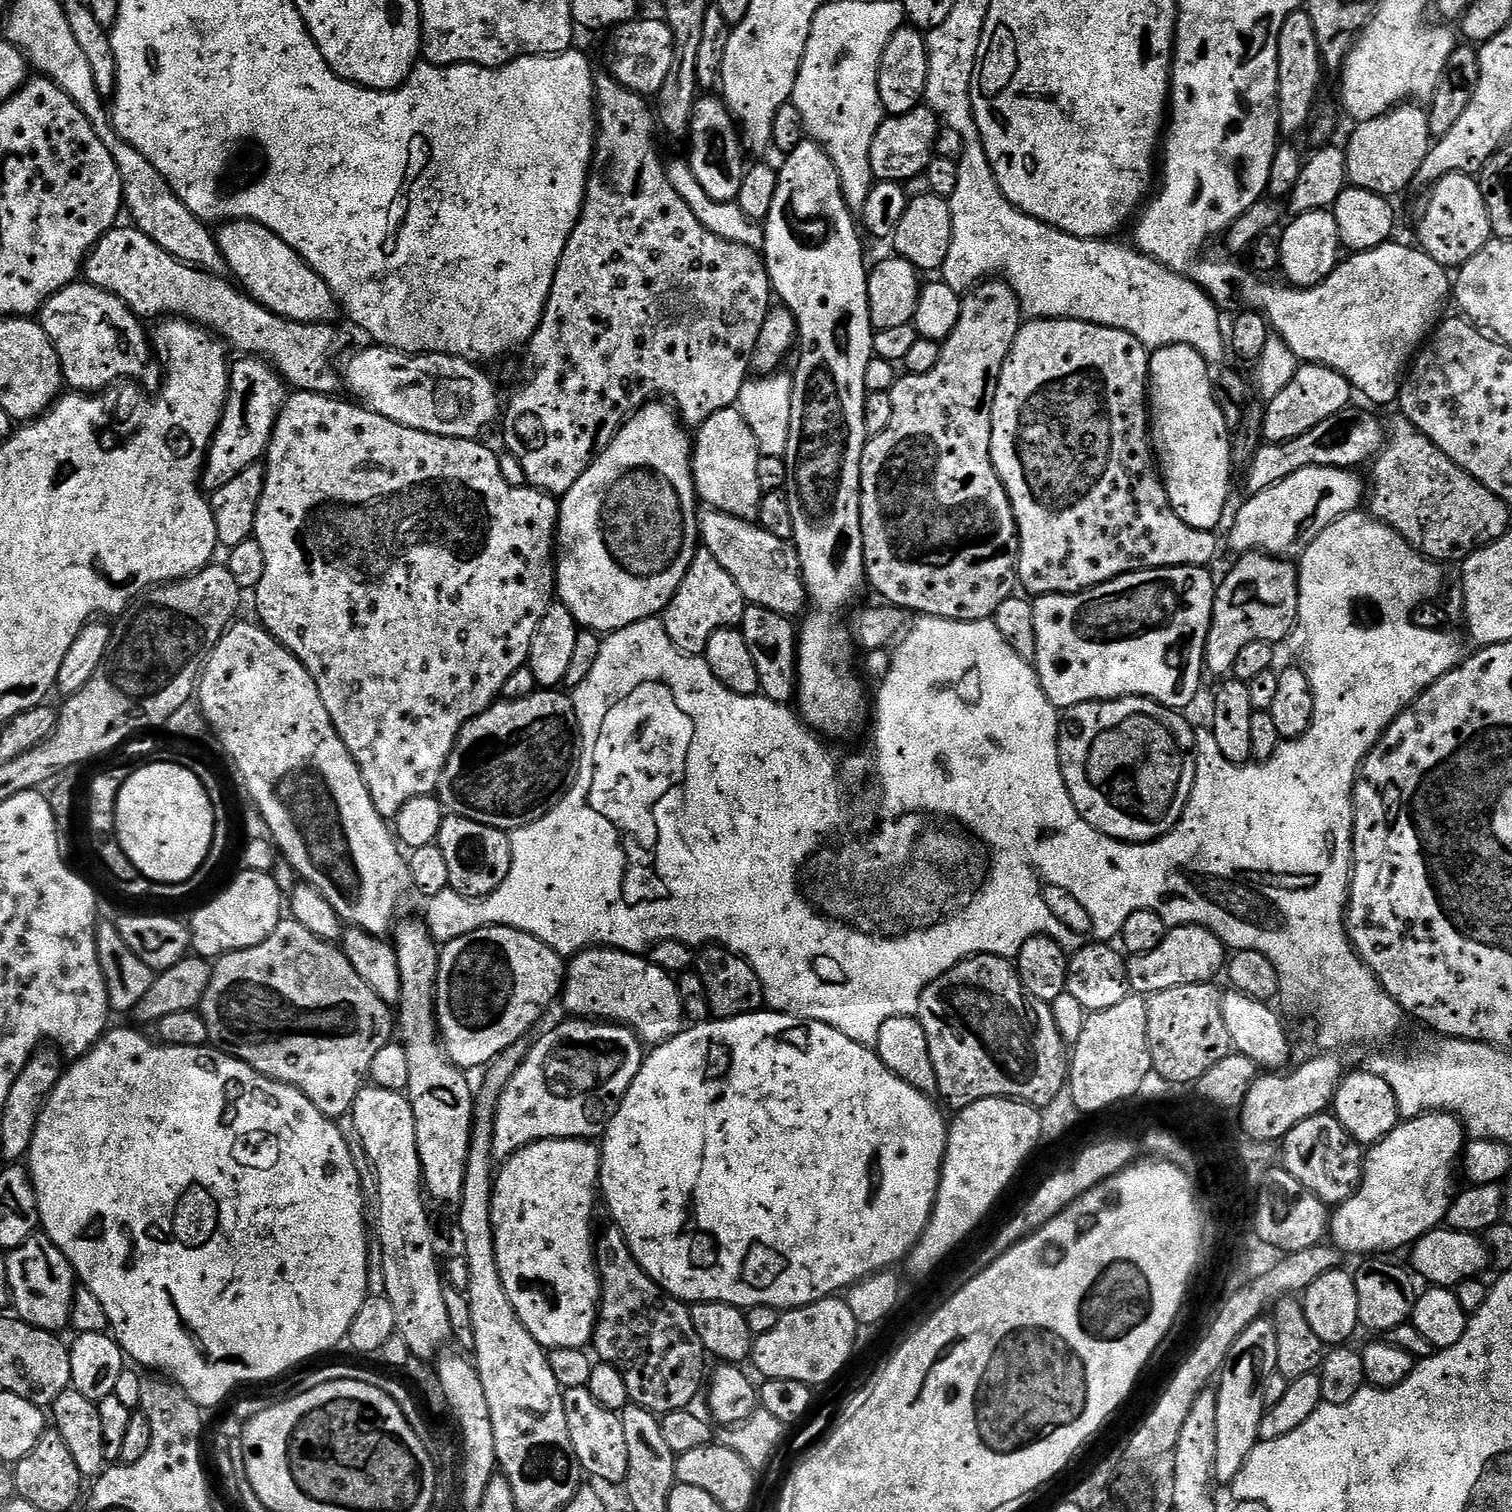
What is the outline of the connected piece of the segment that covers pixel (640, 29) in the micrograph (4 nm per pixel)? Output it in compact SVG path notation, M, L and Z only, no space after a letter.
M637 18L619 24L607 33L608 41L604 44L604 64L607 75L611 76L631 92L645 98L655 98L658 90L666 83L666 73L670 70L670 61L674 58L674 38L670 26L663 18L643 20Z

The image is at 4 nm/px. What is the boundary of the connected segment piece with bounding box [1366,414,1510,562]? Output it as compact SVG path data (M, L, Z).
M1399 414L1393 416L1388 428L1386 424L1387 439L1383 441L1376 459L1371 461L1372 473L1369 474L1368 480L1366 476L1366 508L1368 504L1367 511L1372 519L1387 524L1415 552L1437 562L1445 562L1444 560L1463 562L1478 549L1502 539L1510 530L1509 508L1493 492L1486 490L1482 482L1466 474L1455 462L1446 458L1446 454L1442 454L1442 450L1438 450L1438 446L1434 446L1430 438L1423 436L1405 416Z

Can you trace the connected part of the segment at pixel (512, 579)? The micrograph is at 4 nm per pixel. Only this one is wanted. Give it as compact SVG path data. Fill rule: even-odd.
M293 391L285 399L284 409L281 410L276 419L276 425L270 438L270 446L266 453L264 489L262 490L262 502L258 502L256 531L254 533L254 539L258 542L258 546L262 546L262 554L266 557L266 574L262 574L262 582L258 582L258 586L254 589L256 612L260 615L258 620L262 627L283 648L290 650L290 654L294 654L294 658L298 658L298 662L302 662L302 666L306 666L310 678L314 678L314 686L318 686L318 694L322 694L322 703L324 703L330 714L330 722L334 722L334 730L338 730L338 738L342 738L346 750L350 750L350 754L362 774L362 782L366 782L366 790L370 790L374 810L378 810L380 816L392 822L395 821L397 814L402 810L402 806L406 806L406 802L410 802L410 798L430 796L439 789L442 770L446 766L446 762L454 750L454 742L466 726L466 722L478 718L478 714L482 714L486 709L497 703L501 699L500 691L502 686L506 686L510 674L514 674L514 670L527 665L530 646L534 642L534 634L538 630L542 618L546 618L546 610L550 610L550 606L554 603L554 593L556 591L554 541L556 539L556 529L560 523L560 505L557 497L552 496L549 492L539 492L538 489L531 486L515 488L508 485L506 478L502 478L502 470L498 470L500 456L497 453L492 453L486 445L480 444L484 442L479 439L459 440L449 436L426 434L422 430L410 430L398 422L390 422L390 418L382 418L382 414L372 412L359 403L351 402L352 404L347 404L344 400L336 399L340 398L335 395L319 396L313 392Z

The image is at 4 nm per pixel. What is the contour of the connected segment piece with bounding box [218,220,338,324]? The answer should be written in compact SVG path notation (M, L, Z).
M233 220L219 229L220 249L235 283L263 308L303 324L332 324L338 305L330 286L278 234L253 220Z

